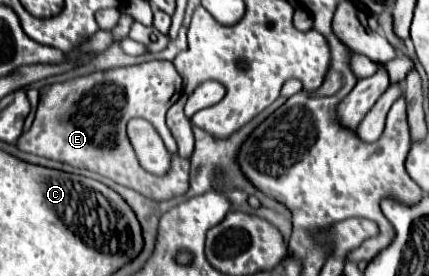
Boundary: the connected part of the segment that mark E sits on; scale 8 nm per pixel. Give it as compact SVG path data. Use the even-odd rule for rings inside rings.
M148 61L130 67L96 71L64 83L48 85L40 91L38 115L24 135L16 141L20 151L46 159L62 161L72 167L96 171L124 187L138 191L154 201L180 197L188 191L190 161L176 155L178 145L166 127L166 111L182 89L182 77L170 61ZM134 117L148 119L160 133L174 163L166 175L152 175L140 167L126 135L126 123Z

